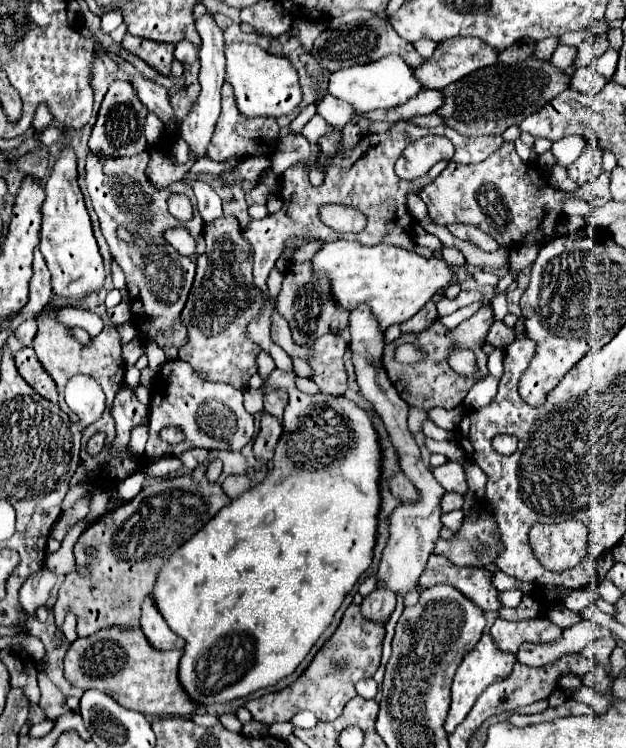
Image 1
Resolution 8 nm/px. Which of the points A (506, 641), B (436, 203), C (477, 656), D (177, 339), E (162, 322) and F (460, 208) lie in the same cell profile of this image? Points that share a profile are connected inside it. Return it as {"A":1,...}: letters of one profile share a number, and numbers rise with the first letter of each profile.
{"A":1,"B":2,"C":3,"D":4,"E":4,"F":2}

